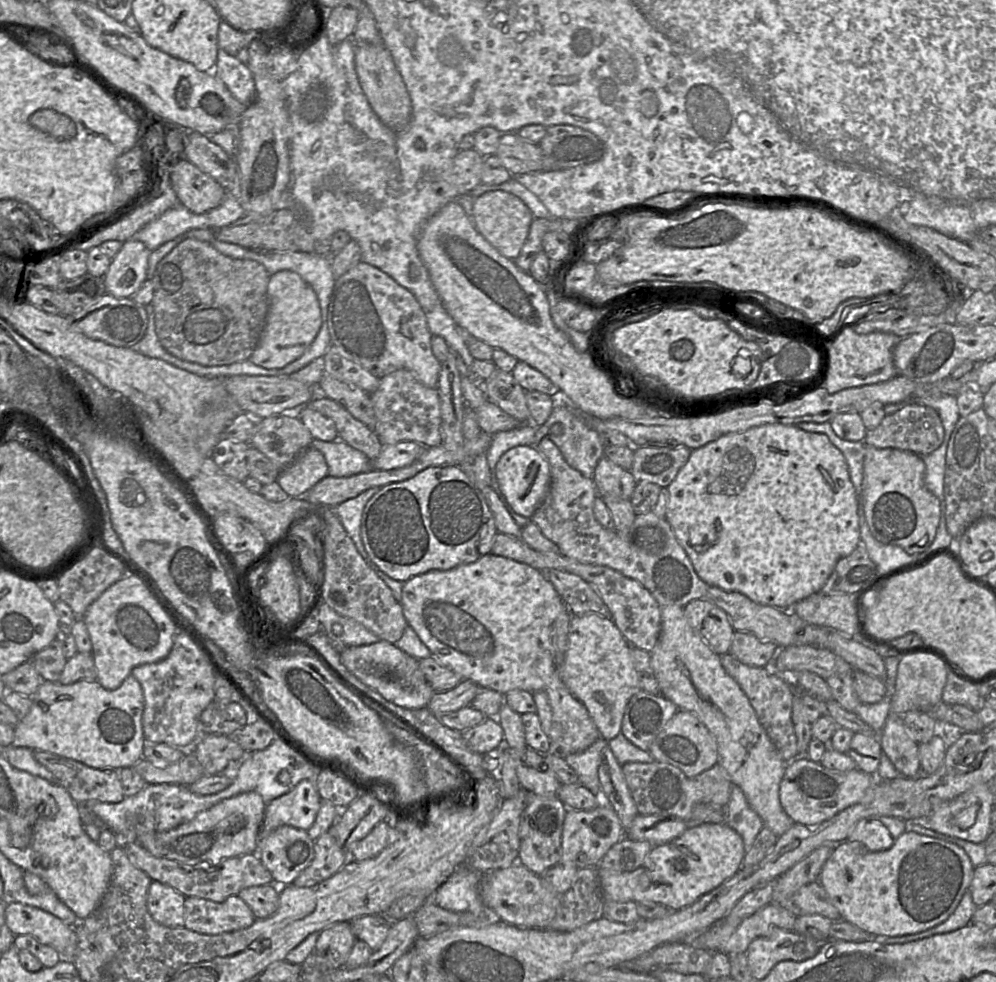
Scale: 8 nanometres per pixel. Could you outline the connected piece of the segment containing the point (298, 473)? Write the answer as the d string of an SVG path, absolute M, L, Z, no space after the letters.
M309 446L293 463L280 471L276 482L290 498L296 498L301 497L326 476L328 467L323 454Z

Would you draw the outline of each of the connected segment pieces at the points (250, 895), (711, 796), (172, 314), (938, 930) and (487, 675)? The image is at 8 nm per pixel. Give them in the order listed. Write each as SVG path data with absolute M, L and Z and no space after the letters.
M276 884L247 887L238 896L250 907L256 919L270 917L279 906L279 886Z
M657 760L650 763L628 762L621 767L640 815L677 817L687 822L696 804L710 803L726 806L730 800L733 783L719 764L691 778L679 768Z
M190 238L183 240L158 263L152 278L154 294L151 304L154 309L155 330L160 344L171 355L203 366L229 365L249 359L258 344L264 327L268 310L267 286L269 277L265 267L257 261L230 258L203 241Z
M968 889L955 911L944 922L938 924L937 926L916 934L893 937L883 936L874 938L884 944L903 944L928 938L937 934L952 932L971 924L973 914L977 908L978 907L973 902L971 892Z
M488 553L472 563L411 577L403 583L401 606L408 625L429 649L430 657L463 680L471 680L482 689L504 695L514 689L545 692L552 710L548 737L550 752L554 755L565 758L582 752L601 737L586 707L570 693L558 675L551 626L557 616L568 608L543 572L528 564Z

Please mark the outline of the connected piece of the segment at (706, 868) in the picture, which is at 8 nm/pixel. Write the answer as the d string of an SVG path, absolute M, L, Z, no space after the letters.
M705 823L688 827L678 838L665 844L654 845L642 865L632 872L615 873L596 869L604 901L656 902L669 910L681 910L694 904L703 895L717 888L735 875L742 867L746 851L742 837L726 823Z

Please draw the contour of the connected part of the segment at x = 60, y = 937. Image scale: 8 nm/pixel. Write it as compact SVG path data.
M17 902L6 905L5 919L15 936L31 935L39 942L54 948L62 960L72 961L75 958L76 931L56 916Z

